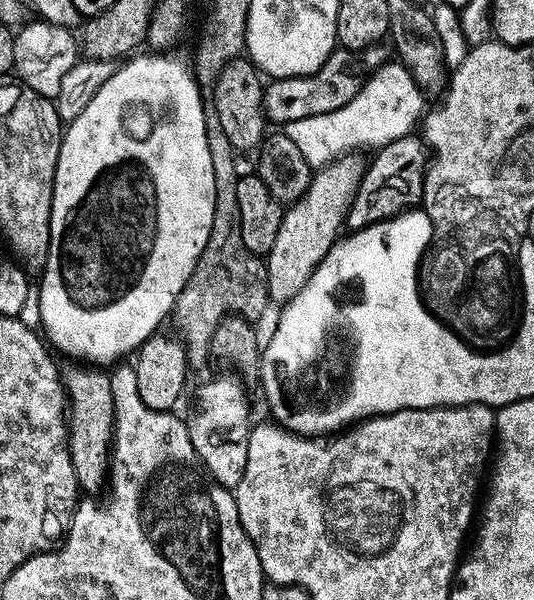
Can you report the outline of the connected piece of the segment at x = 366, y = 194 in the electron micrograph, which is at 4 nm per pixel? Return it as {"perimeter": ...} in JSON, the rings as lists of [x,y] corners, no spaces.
{"perimeter":[[[418,135],[401,137],[377,150],[373,154],[374,162],[365,166],[362,182],[346,216],[345,228],[353,231],[387,221],[405,211],[414,200],[420,199],[420,191],[428,185],[426,153],[428,154],[427,146]]]}

